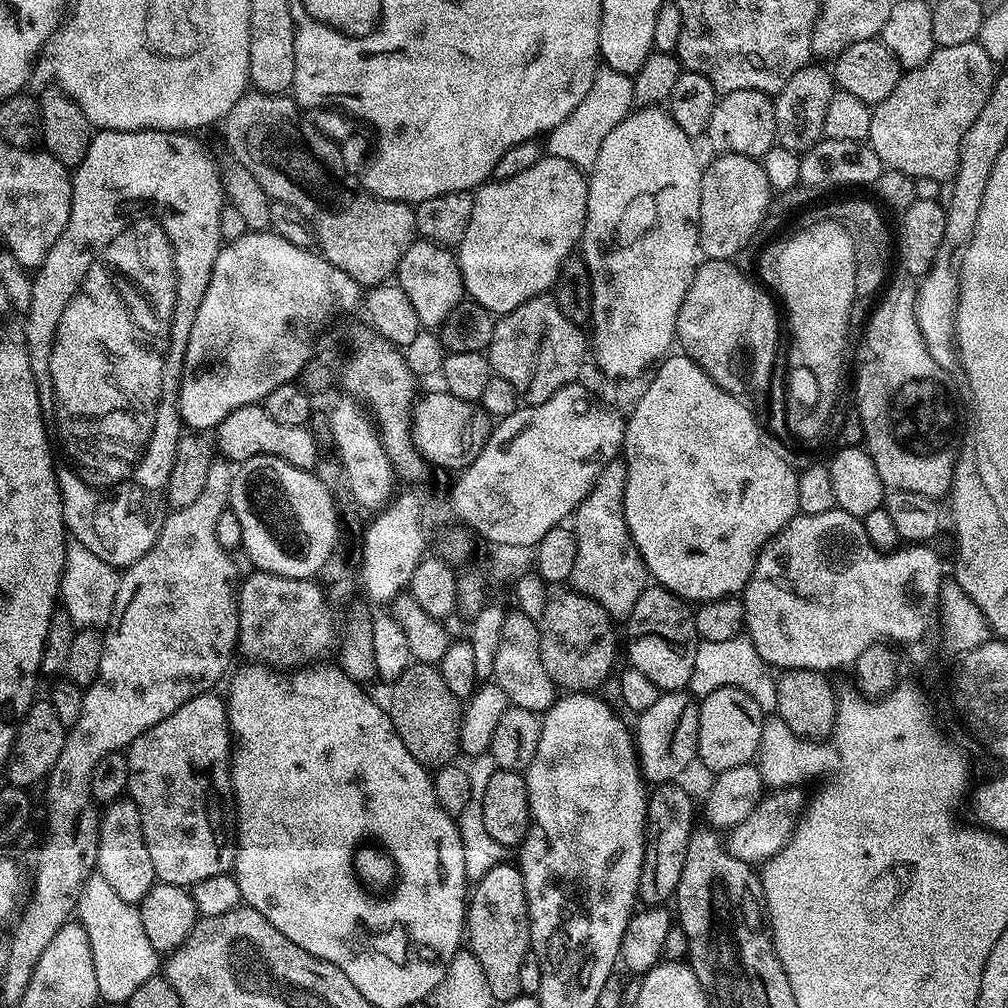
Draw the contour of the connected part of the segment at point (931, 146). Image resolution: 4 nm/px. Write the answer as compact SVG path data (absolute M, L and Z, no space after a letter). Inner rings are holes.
M976 40L962 42L962 46L937 47L925 64L909 68L901 75L890 98L872 108L870 134L866 142L874 154L878 154L884 168L902 170L902 174L913 178L929 176L941 182L951 181L960 166L962 138L966 138L966 130L974 126L974 118L982 114L982 106L986 106L990 98L997 75L997 65Z

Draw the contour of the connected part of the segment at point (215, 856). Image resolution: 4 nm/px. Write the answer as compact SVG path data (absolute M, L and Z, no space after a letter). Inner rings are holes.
M212 692L190 698L170 718L143 732L126 749L130 778L127 795L138 806L142 834L154 874L162 884L191 889L202 878L231 873L236 867L236 809L232 794L230 729L225 701Z

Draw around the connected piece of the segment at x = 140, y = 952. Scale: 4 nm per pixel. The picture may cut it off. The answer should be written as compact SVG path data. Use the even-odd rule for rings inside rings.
M94 874L79 896L76 918L90 938L100 1000L110 1004L127 1003L142 982L154 976L160 966L160 954L154 950L143 929L139 909L119 898L108 882Z

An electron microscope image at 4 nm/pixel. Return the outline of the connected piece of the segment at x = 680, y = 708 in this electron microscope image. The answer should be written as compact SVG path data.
M687 691L666 692L650 710L635 717L634 743L640 761L640 771L649 785L671 784L697 759L699 703Z

